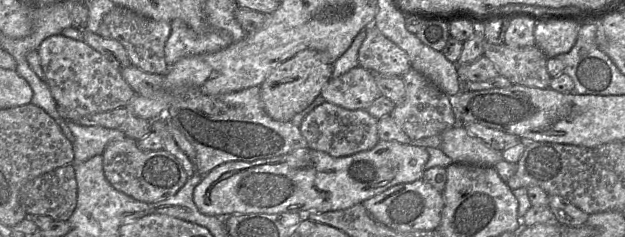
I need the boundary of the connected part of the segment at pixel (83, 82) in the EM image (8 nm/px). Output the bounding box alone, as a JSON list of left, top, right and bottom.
[37,35,136,116]

